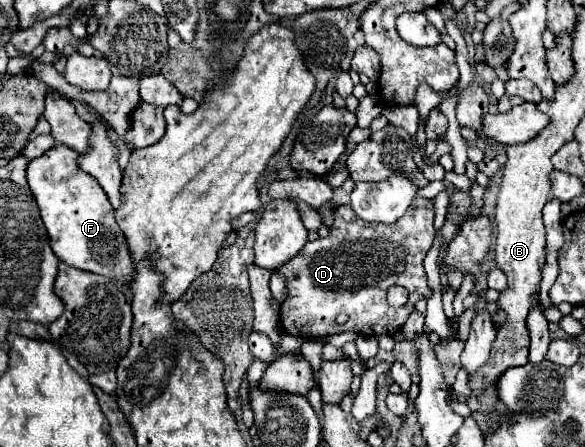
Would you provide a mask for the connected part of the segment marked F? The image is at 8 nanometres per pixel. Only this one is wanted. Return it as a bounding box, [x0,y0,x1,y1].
[28,145,136,287]

